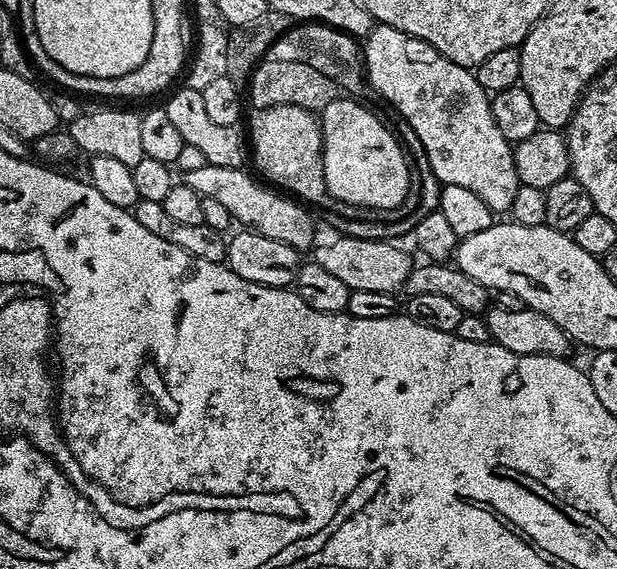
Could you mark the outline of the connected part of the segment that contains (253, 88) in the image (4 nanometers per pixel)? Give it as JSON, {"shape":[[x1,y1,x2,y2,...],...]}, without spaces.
{"shape":[[309,20,294,25,263,55,247,83,247,98,250,103,261,105,296,102,321,106,321,102,337,98,341,90,361,94,363,88,357,83,357,77,364,74,363,50,358,39,333,26]]}

